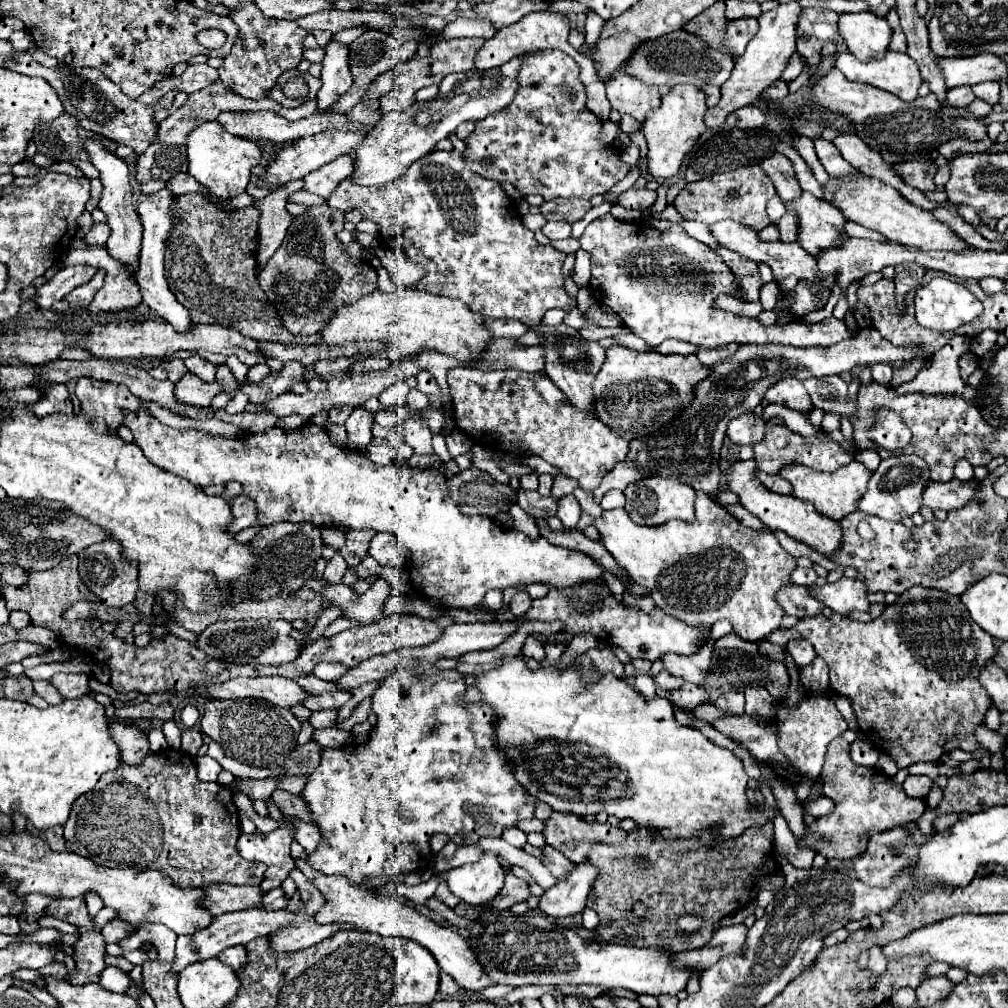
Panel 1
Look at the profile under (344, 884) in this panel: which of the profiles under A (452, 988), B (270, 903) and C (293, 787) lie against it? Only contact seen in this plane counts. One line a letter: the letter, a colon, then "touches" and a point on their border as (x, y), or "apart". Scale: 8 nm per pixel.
A: touches (453, 979)
B: apart
C: apart

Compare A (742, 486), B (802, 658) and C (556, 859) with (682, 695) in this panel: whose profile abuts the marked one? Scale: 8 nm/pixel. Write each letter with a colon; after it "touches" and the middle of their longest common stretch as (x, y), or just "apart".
A: apart
B: apart
C: apart

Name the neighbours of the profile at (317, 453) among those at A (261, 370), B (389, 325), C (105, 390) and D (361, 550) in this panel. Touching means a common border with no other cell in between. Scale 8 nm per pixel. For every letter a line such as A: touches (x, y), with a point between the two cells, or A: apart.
A: apart
B: apart
C: touches (127, 410)
D: touches (362, 529)

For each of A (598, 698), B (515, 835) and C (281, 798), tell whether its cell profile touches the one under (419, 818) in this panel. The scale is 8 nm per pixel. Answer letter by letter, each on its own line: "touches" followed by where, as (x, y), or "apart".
A: touches (503, 754)
B: touches (506, 828)
C: touches (305, 803)

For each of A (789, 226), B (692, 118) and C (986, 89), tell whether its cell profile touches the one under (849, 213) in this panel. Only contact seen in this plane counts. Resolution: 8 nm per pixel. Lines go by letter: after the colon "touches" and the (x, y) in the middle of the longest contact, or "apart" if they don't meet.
A: apart
B: apart
C: apart

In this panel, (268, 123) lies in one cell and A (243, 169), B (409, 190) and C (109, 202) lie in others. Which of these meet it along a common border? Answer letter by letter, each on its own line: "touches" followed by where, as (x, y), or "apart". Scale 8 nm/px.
A: touches (231, 133)
B: apart
C: apart

